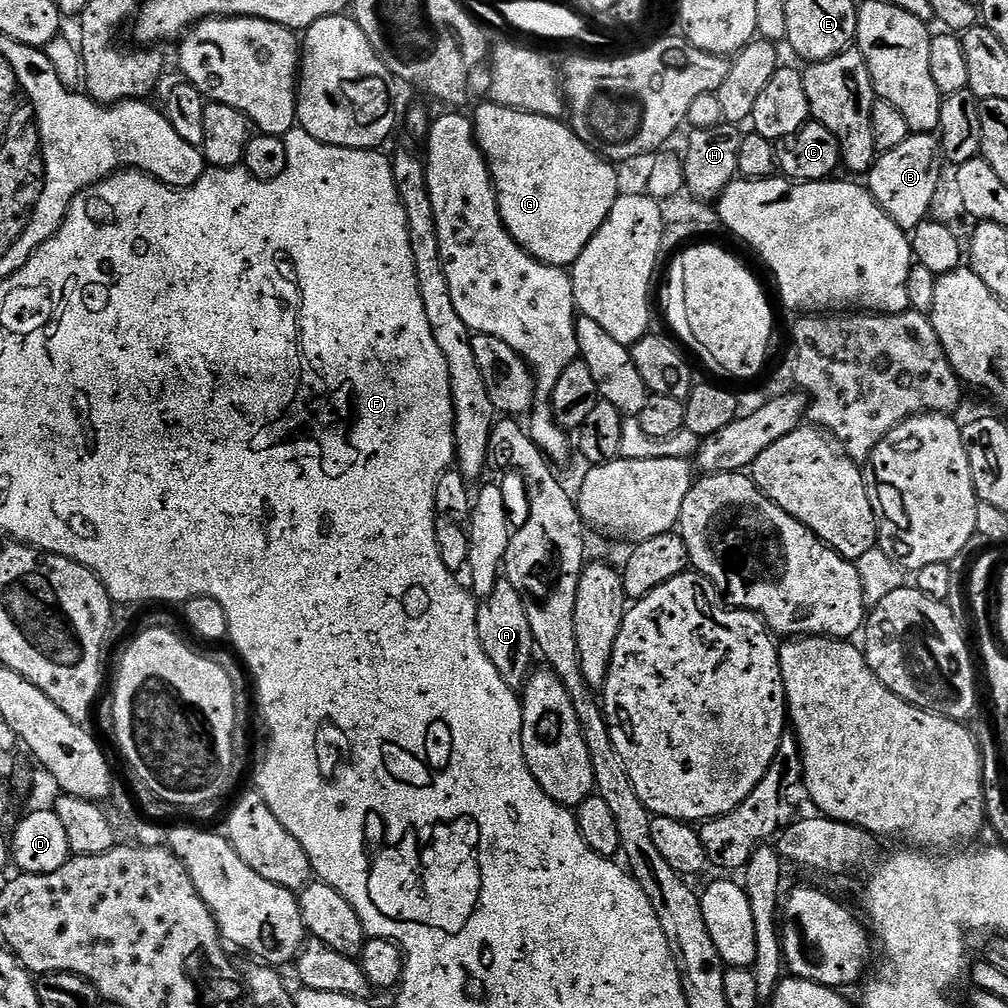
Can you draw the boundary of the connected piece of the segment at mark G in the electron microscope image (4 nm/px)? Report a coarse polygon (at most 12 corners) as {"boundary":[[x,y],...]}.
{"boundary":[[485,102],[476,142],[518,246],[567,269],[621,195],[550,116]]}

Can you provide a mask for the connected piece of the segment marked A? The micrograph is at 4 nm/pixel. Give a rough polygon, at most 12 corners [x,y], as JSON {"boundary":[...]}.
{"boundary":[[506,578],[479,601],[478,638],[506,686],[537,659],[529,605]]}

